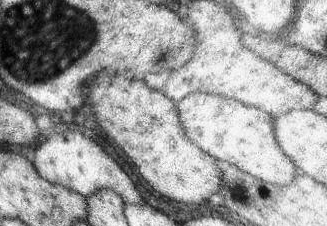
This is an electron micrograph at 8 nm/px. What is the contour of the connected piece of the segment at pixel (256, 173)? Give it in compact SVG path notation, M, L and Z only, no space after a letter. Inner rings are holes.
M193 93L177 103L181 127L191 143L207 151L207 155L239 167L243 173L261 179L265 183L289 185L295 179L295 165L279 149L273 135L273 121L267 113L245 107L235 99L223 99L219 95Z

